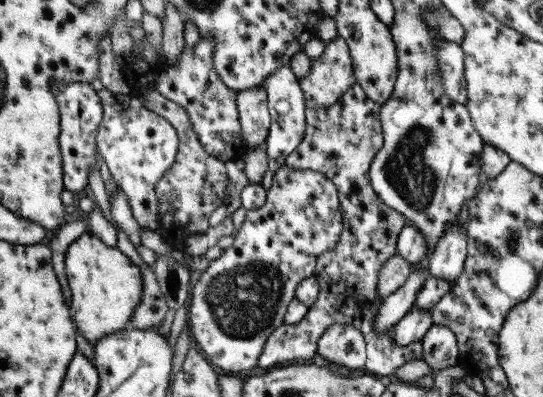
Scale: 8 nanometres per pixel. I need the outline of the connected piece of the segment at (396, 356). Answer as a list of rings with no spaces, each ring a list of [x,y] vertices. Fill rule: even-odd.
[[[354,82],[328,107],[305,110],[305,130],[298,147],[286,156],[285,164],[294,170],[317,171],[336,186],[342,227],[336,245],[316,259],[313,277],[318,294],[314,304],[296,323],[284,323],[263,343],[257,367],[274,367],[280,363],[308,362],[317,350],[322,332],[332,324],[348,324],[364,336],[365,363],[361,371],[372,375],[393,375],[403,363],[422,360],[420,341],[399,346],[392,341],[392,329],[384,335],[372,331],[374,315],[383,299],[376,295],[380,267],[394,255],[397,233],[406,223],[403,215],[384,205],[369,182],[369,165],[383,144],[379,118],[380,105],[374,103]]]

